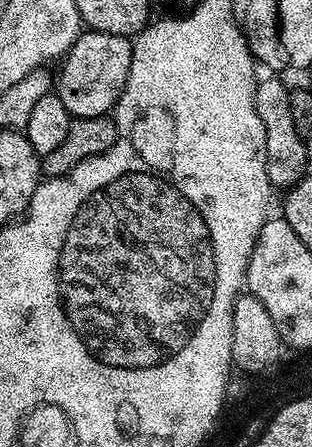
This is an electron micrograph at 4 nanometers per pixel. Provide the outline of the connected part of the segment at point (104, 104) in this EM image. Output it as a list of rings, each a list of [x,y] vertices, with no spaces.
[[[91,29],[74,41],[60,67],[58,94],[62,105],[77,119],[107,115],[120,100],[126,77],[130,73],[133,40],[127,35],[111,35]]]

